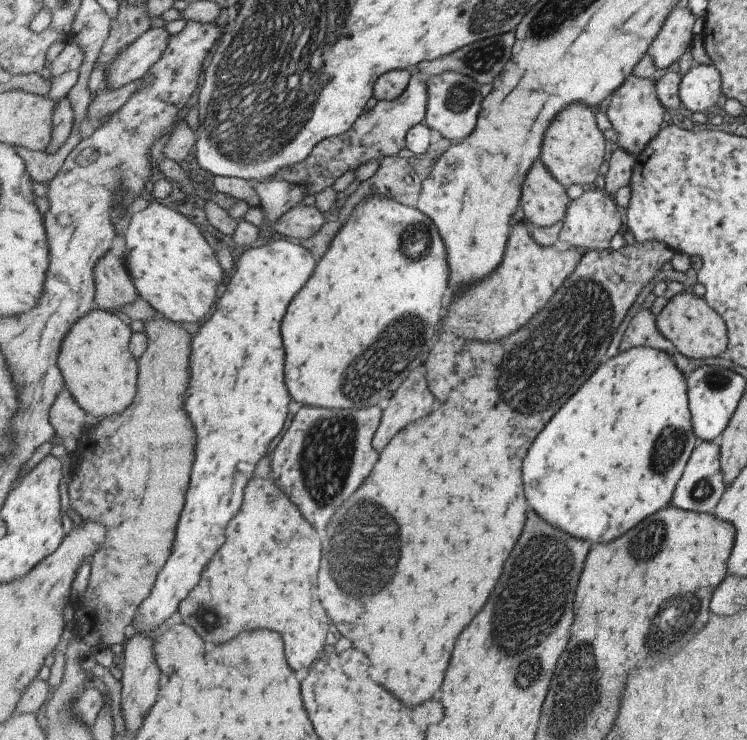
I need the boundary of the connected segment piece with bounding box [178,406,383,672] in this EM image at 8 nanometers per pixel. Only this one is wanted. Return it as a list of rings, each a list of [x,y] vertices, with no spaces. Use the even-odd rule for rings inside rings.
[[[301,408],[272,454],[272,475],[253,478],[247,484],[247,500],[242,511],[227,527],[226,543],[203,572],[201,582],[178,608],[182,621],[192,626],[211,644],[233,640],[241,632],[269,628],[287,640],[287,658],[295,672],[311,668],[321,656],[331,620],[319,594],[317,578],[323,566],[322,533],[343,506],[361,488],[373,472],[379,454],[373,448],[373,436],[381,424],[381,408],[367,410],[325,410]]]

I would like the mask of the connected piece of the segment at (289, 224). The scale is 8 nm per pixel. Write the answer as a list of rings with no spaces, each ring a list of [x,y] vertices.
[[[298,205],[277,220],[273,228],[277,228],[277,232],[283,236],[301,242],[315,236],[331,217],[330,213],[321,212],[314,205]]]

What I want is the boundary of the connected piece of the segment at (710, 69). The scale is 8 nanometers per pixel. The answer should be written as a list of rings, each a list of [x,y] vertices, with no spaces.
[[[711,64],[693,65],[682,78],[680,96],[689,114],[711,109],[722,98],[718,69]]]

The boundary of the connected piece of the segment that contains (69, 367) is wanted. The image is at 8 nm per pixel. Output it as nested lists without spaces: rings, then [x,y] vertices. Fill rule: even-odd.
[[[96,307],[79,319],[63,344],[59,366],[63,368],[67,388],[79,406],[97,420],[123,415],[138,395],[140,361],[130,349],[133,335],[120,314]]]

